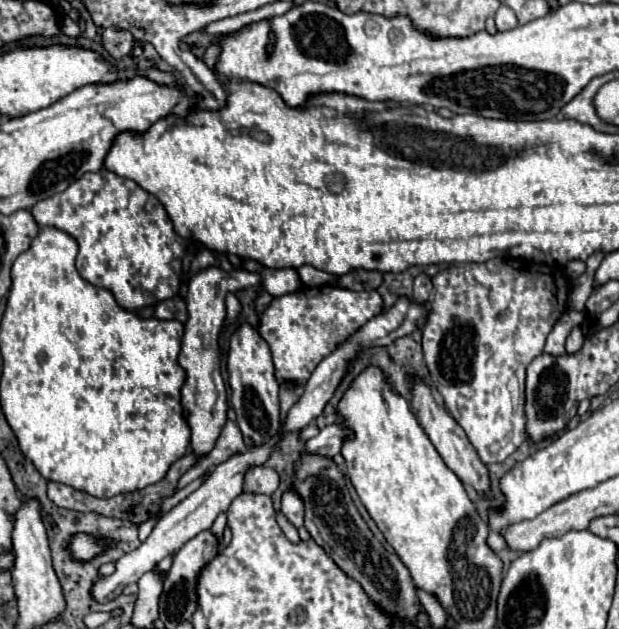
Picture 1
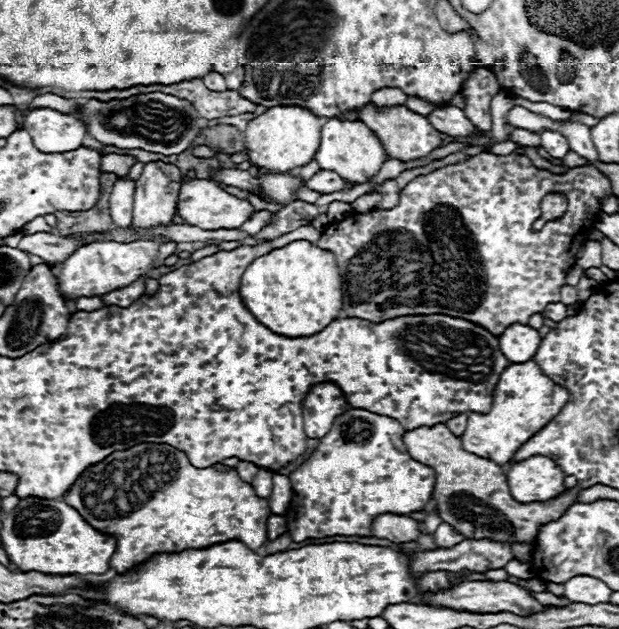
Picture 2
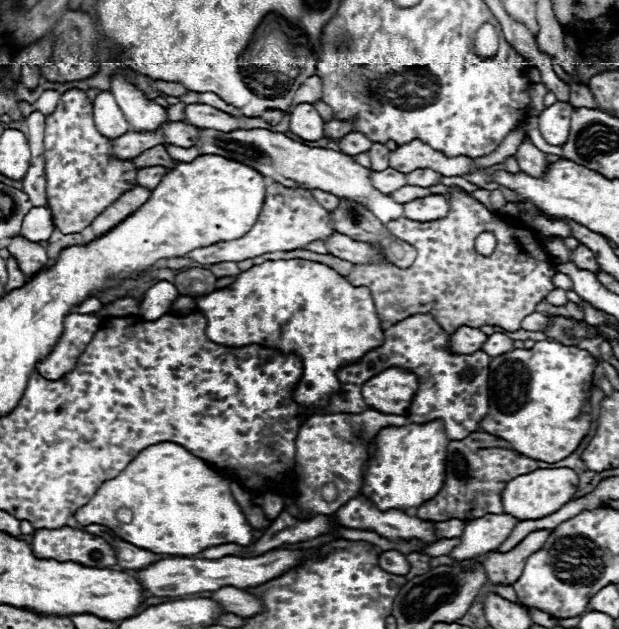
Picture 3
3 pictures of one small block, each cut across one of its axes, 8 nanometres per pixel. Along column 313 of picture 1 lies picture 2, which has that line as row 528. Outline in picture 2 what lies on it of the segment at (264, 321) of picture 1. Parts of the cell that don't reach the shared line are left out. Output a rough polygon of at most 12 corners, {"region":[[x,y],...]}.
{"region":[[352,408],[292,480],[294,542],[424,510],[434,470]]}

